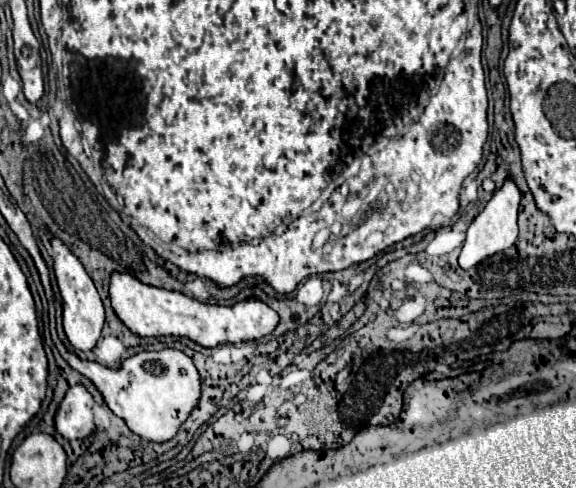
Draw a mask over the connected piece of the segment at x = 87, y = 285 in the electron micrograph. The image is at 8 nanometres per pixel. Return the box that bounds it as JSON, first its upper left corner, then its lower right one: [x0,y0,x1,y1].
[52,238,104,350]

